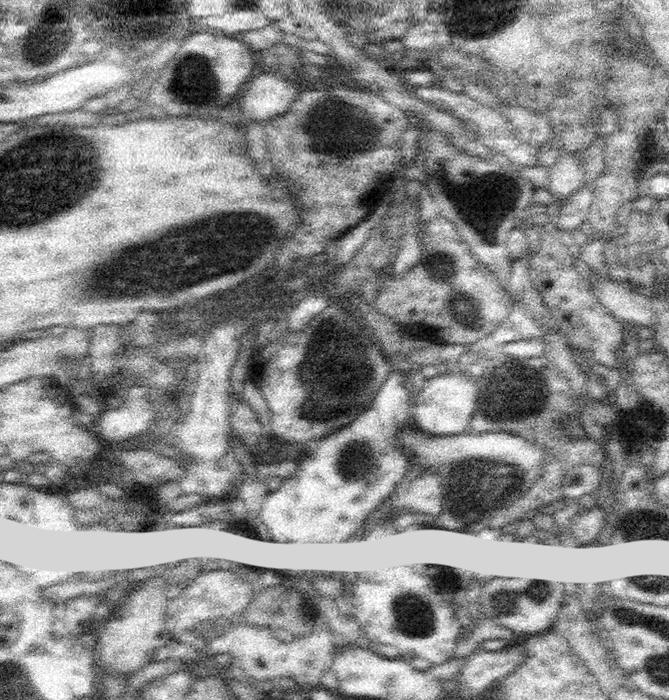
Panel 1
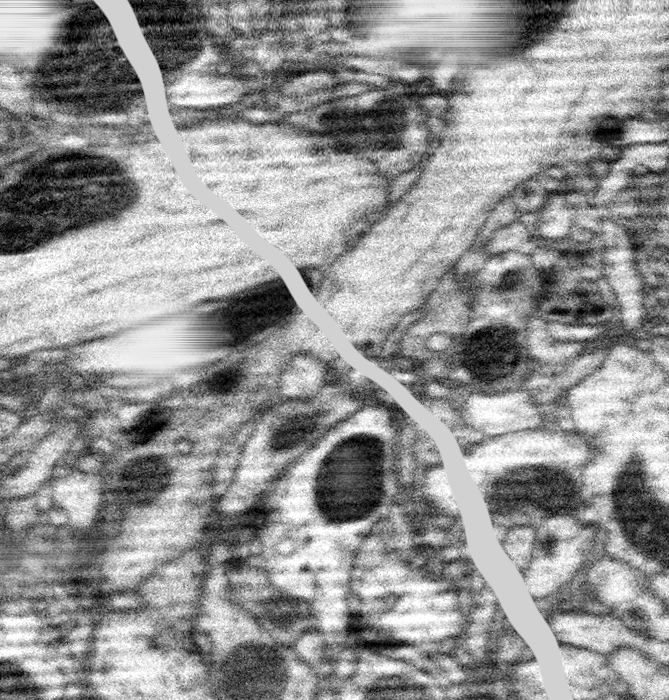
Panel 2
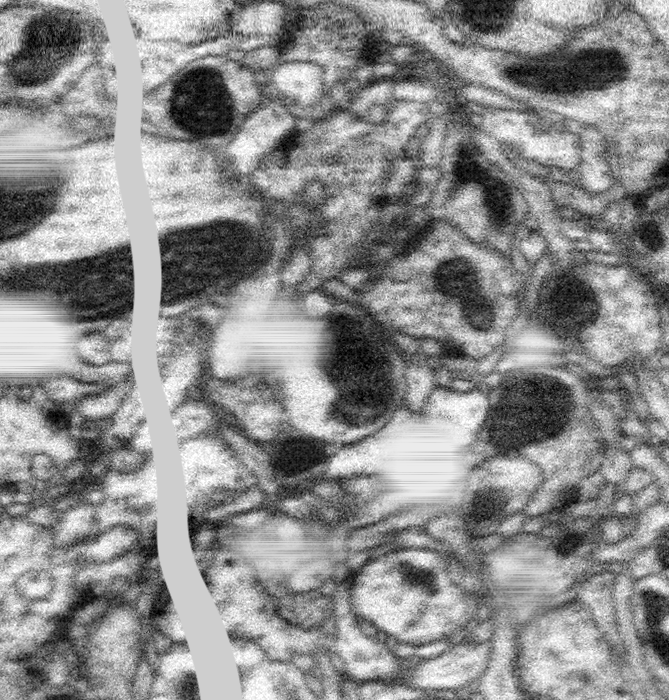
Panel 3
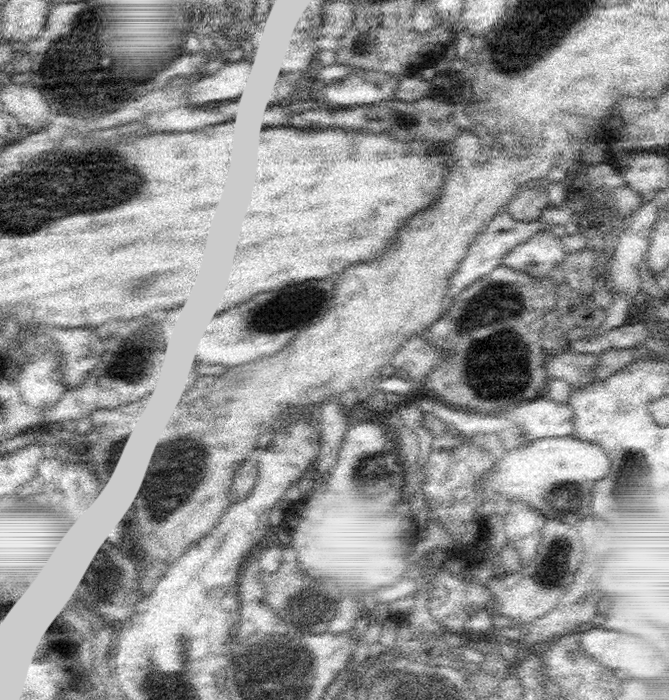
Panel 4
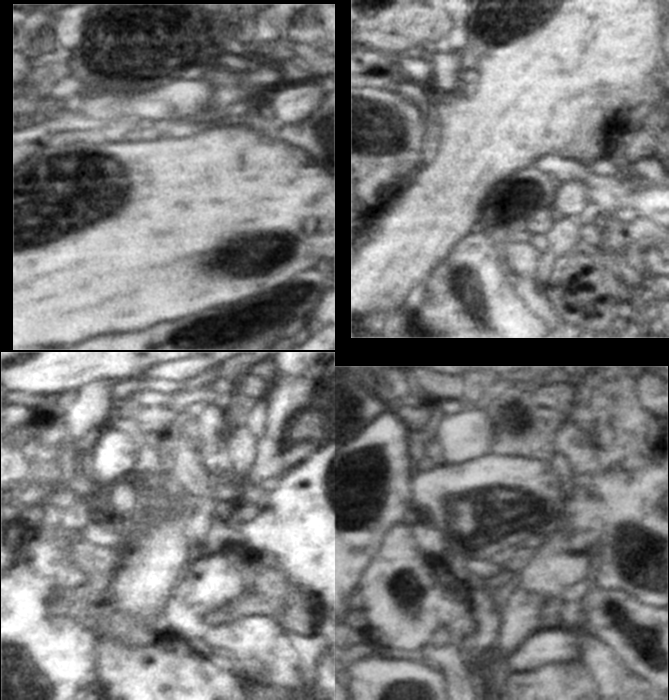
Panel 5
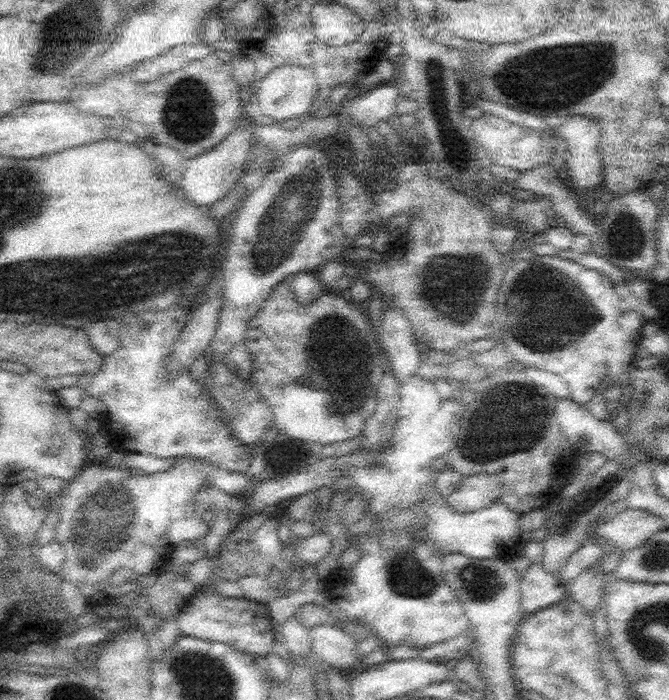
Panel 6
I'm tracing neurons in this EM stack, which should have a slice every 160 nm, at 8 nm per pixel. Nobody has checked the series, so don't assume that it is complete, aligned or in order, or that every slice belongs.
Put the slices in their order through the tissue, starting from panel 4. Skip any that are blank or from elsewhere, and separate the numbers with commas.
4, 2, 5, 1, 3, 6

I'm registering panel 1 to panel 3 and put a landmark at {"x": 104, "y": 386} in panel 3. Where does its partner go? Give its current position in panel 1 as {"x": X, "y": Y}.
{"x": 116, "y": 370}

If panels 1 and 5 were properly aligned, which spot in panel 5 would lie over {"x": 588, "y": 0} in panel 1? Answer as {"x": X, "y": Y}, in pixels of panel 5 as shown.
{"x": 603, "y": 11}

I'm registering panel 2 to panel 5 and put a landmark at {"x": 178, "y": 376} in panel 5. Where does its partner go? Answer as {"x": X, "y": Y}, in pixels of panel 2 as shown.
{"x": 166, "y": 382}

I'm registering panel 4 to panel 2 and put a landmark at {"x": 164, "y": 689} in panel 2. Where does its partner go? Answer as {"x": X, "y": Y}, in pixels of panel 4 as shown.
{"x": 189, "y": 692}

